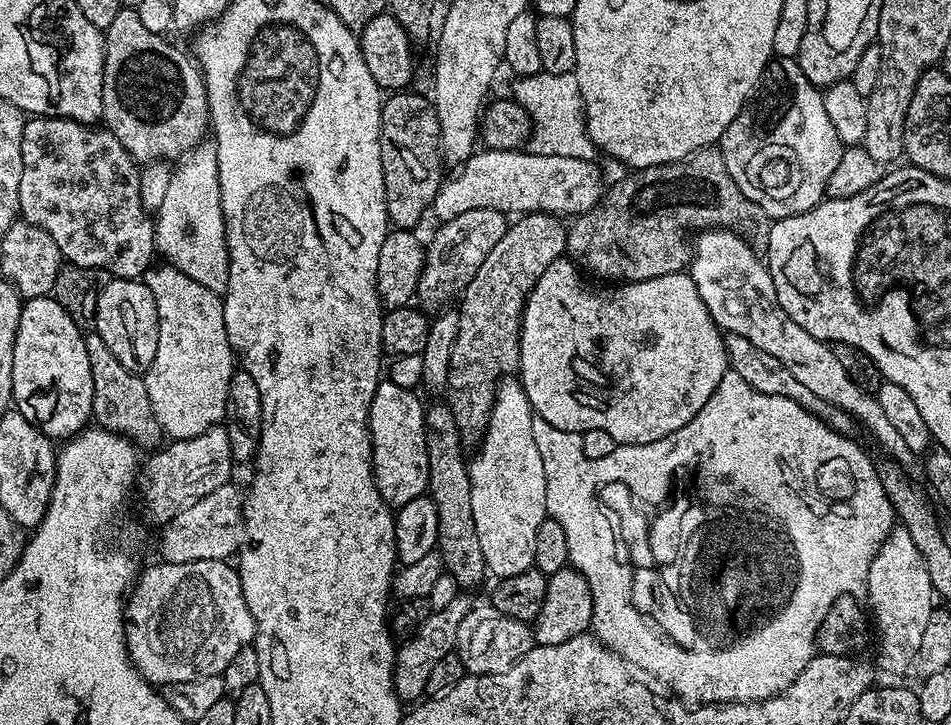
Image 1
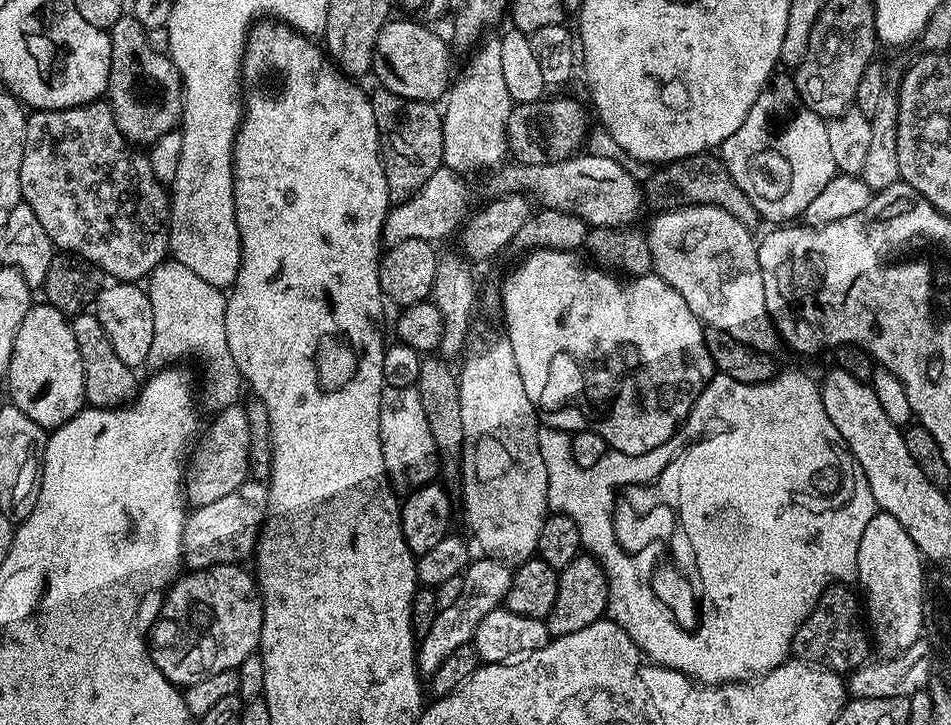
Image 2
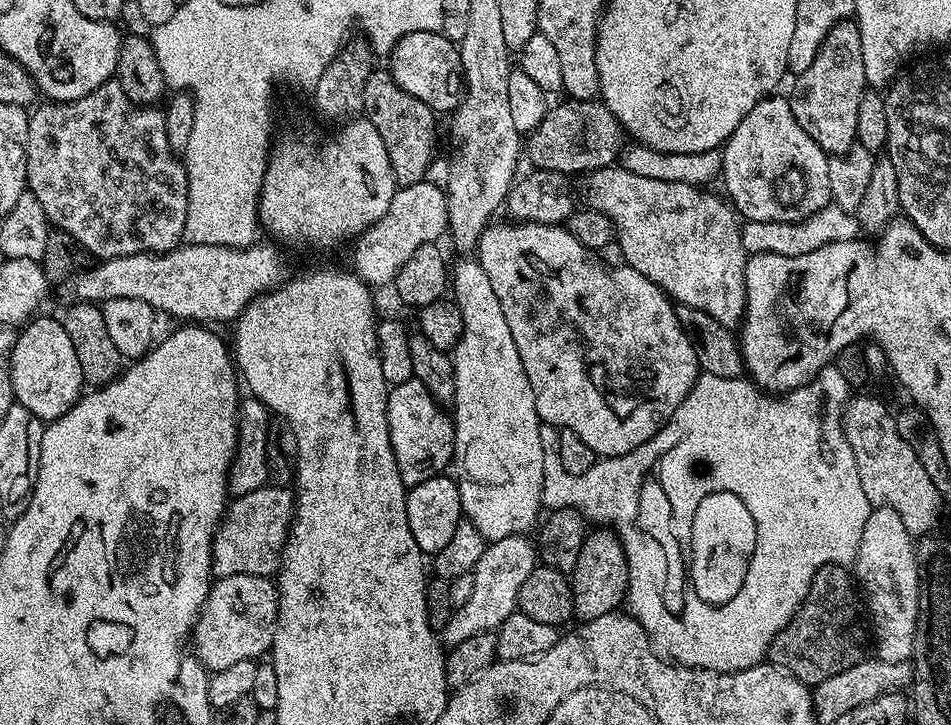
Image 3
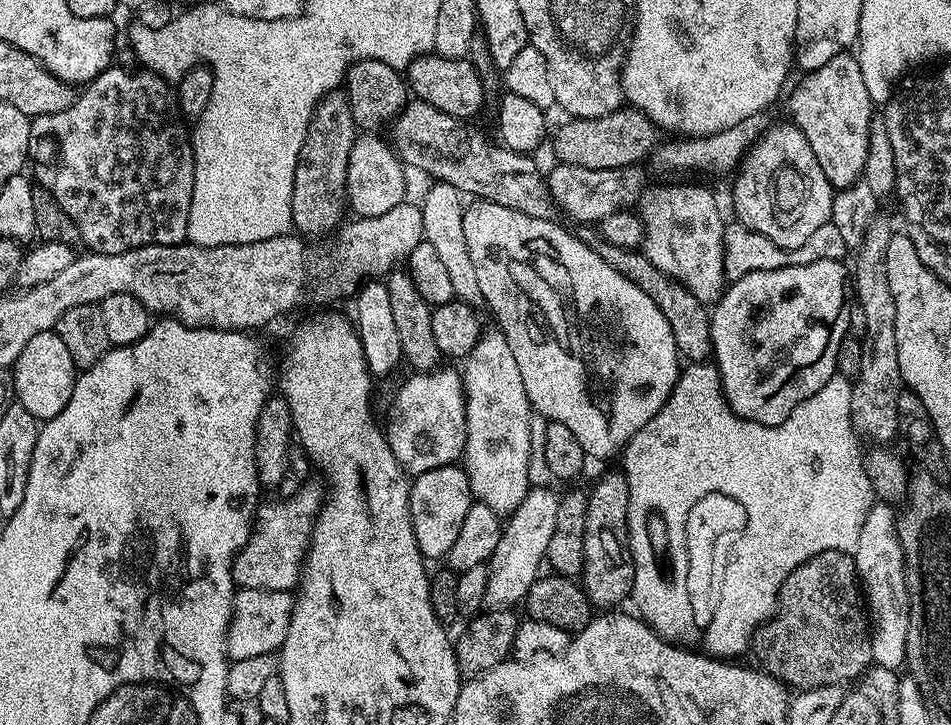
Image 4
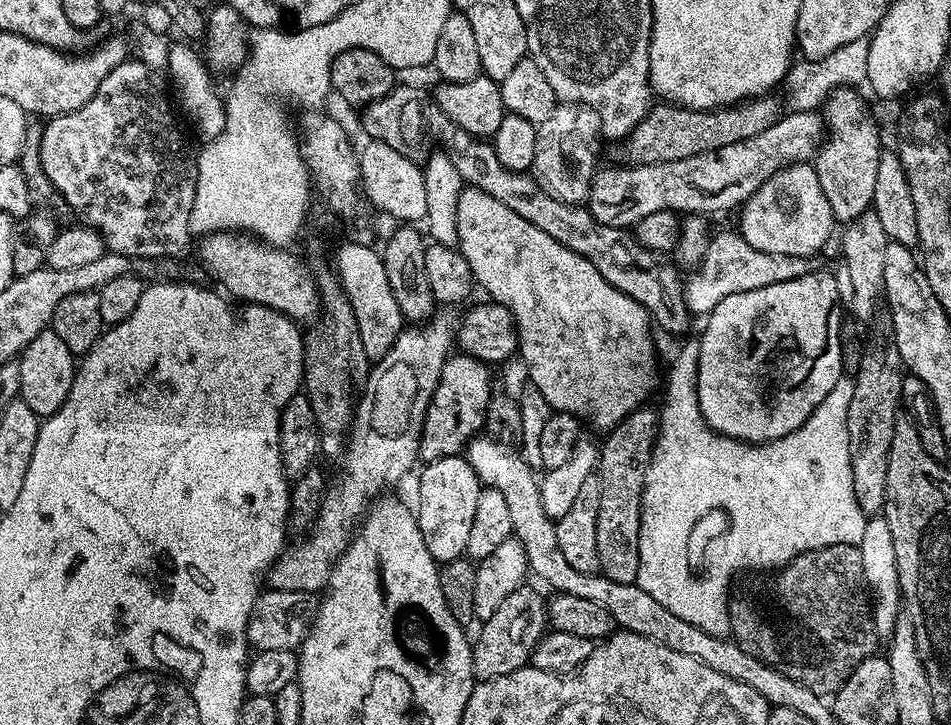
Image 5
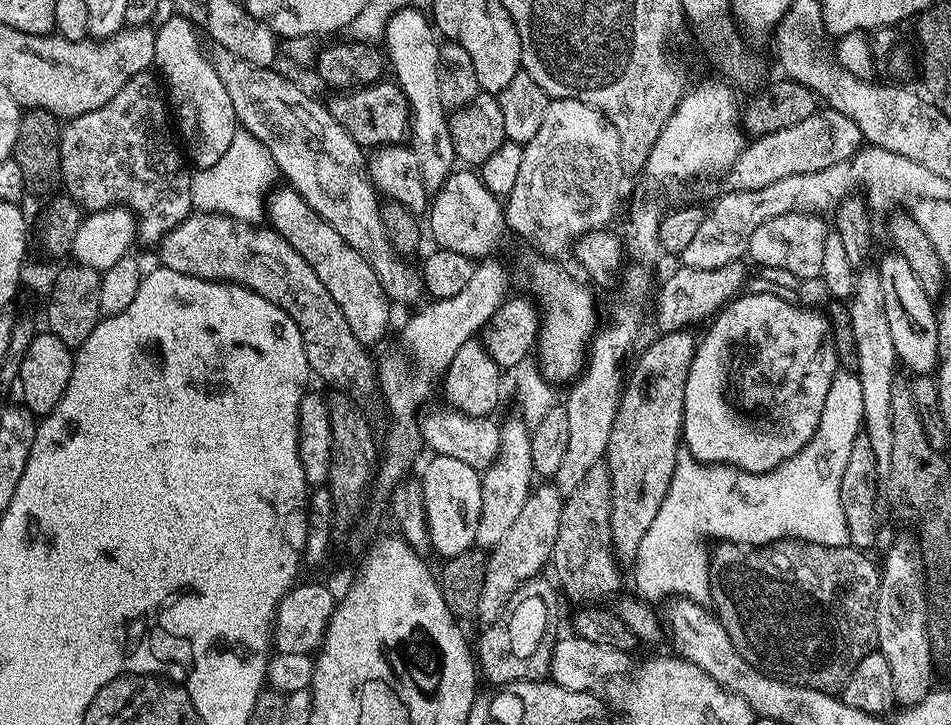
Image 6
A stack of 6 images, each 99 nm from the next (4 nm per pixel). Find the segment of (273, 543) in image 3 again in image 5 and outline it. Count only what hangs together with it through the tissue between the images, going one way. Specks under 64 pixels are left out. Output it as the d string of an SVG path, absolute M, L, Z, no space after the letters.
M433 315L419 326L405 327L387 354L371 365L356 401L346 455L324 489L320 513L310 528L312 533L297 544L289 543L273 562L266 577L269 589L319 593L327 585L332 565L348 547L354 529L372 501L391 489L388 488L391 484L398 483L411 470L412 463L417 463L426 410L442 366L454 348L453 321L440 315Z

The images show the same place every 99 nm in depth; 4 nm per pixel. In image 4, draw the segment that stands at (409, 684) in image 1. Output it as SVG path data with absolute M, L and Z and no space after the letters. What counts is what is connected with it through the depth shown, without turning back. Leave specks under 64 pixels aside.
M532 486L519 508L507 517L500 534L498 550L494 550L490 561L486 601L492 608L519 605L530 586L534 586L546 564L550 537L554 534L554 522L558 522L559 506L560 496L557 493L552 493L548 488Z

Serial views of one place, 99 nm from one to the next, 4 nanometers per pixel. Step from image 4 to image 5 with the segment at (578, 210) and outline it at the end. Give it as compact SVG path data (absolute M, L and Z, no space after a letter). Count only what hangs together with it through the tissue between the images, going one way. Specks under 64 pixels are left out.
M789 111L762 133L720 149L679 158L678 162L612 166L616 168L597 171L592 177L586 207L598 222L625 230L646 218L646 214L654 214L663 208L677 214L709 214L724 212L727 208L736 210L775 172L782 172L792 164L811 161L820 151L825 136L824 121L815 111Z

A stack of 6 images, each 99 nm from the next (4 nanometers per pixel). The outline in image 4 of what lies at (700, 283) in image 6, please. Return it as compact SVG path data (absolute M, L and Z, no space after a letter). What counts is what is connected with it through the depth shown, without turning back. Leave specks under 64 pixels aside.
M739 222L729 223L724 229L724 274L729 281L742 278L754 270L782 270L782 266L806 266L819 260L843 261L844 255L849 255L849 252L846 238L842 238L838 226L830 222L818 226L818 230L814 230L814 234L810 234L810 238L806 238L806 242L802 242L802 246L797 248L778 246L770 242L766 234L752 232Z

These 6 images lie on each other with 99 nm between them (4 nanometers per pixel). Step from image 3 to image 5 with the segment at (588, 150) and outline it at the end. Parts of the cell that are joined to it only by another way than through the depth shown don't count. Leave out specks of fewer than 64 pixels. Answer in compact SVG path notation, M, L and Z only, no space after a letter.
M765 94L730 107L712 108L710 111L694 111L671 102L657 103L648 109L648 115L642 122L638 122L638 126L634 126L630 135L613 147L616 148L612 152L616 159L613 161L624 166L678 162L679 158L692 157L706 150L720 149L722 146L744 141L762 133L780 119L782 104L774 97L775 95Z

